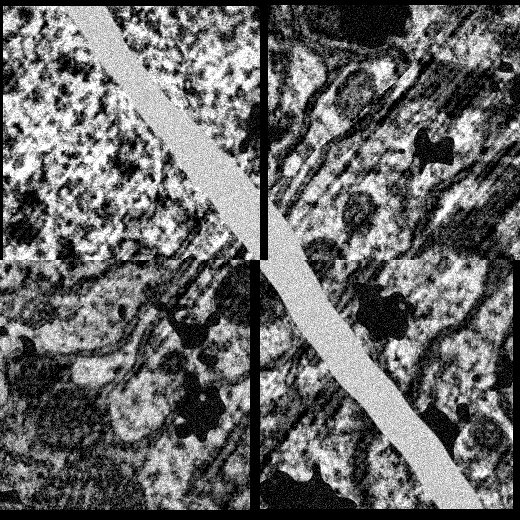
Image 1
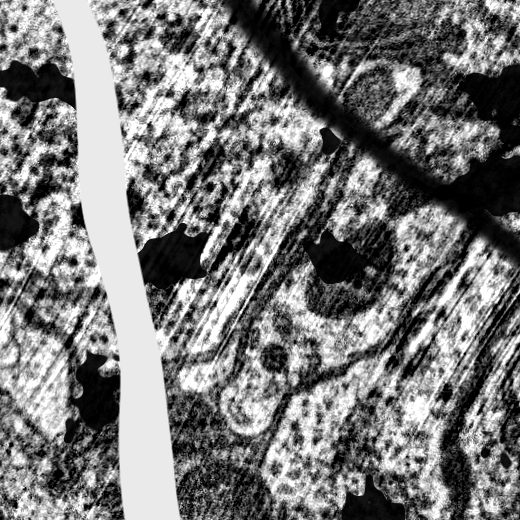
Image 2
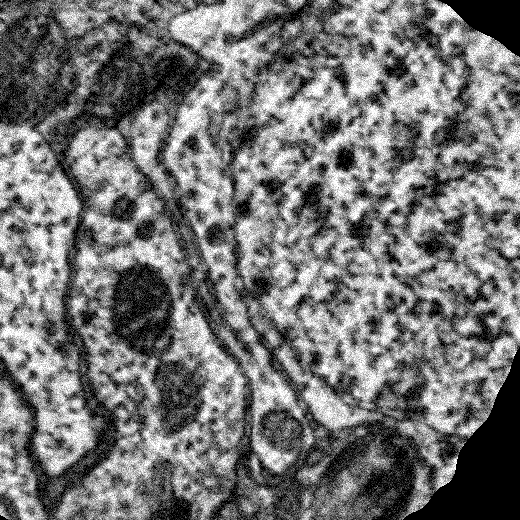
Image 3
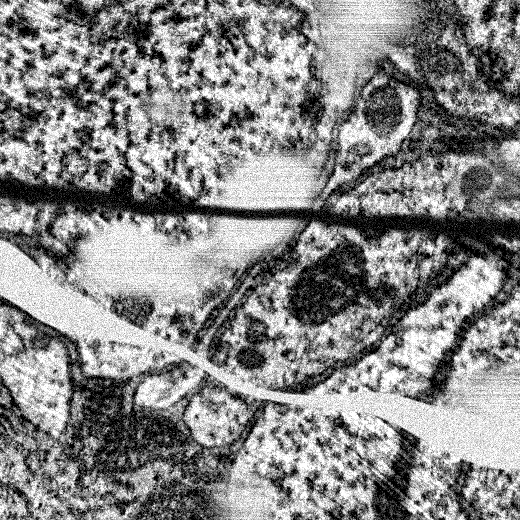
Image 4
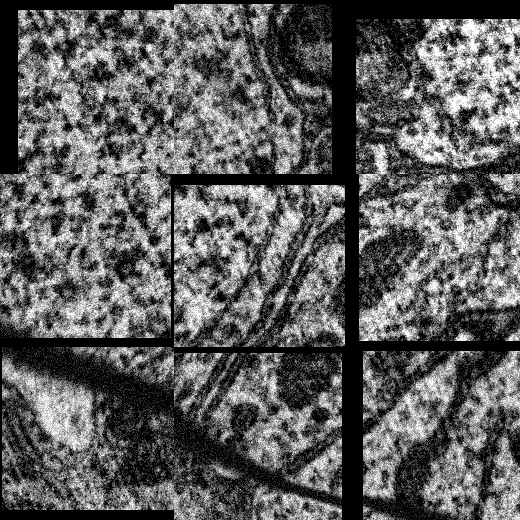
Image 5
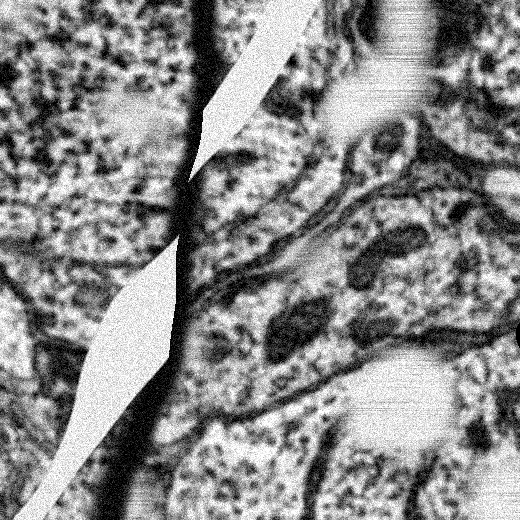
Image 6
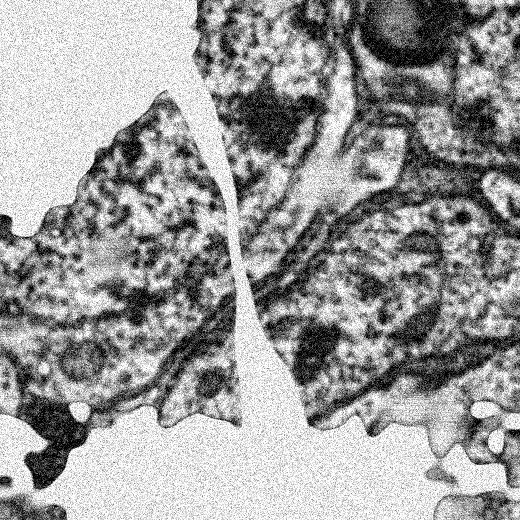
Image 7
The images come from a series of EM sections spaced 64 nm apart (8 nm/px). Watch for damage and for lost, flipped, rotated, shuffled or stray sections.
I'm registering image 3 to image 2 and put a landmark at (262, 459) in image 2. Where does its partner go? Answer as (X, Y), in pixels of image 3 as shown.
(46, 140)

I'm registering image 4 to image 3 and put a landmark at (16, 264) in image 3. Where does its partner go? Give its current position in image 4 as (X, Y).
(350, 432)

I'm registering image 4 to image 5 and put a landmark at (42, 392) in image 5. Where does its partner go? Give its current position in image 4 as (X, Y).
(17, 376)

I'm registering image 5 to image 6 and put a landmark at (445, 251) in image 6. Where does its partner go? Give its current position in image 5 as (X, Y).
(447, 248)

